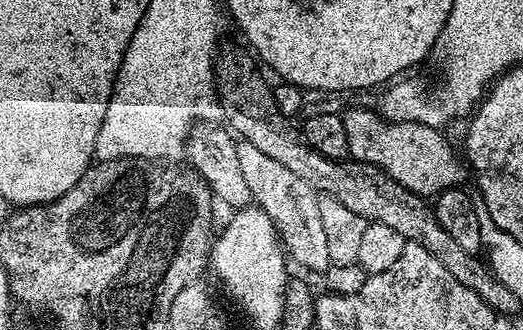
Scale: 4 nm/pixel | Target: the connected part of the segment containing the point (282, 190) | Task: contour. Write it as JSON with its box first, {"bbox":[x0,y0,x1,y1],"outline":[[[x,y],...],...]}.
{"bbox":[236,140,331,271],"outline":[[[239,140],[236,141],[236,146],[241,173],[249,187],[251,201],[265,212],[265,216],[269,216],[269,220],[273,220],[286,257],[294,265],[296,262],[307,270],[326,271],[331,261],[318,208],[320,195],[309,184],[305,184],[305,180],[300,180],[295,173],[289,172],[289,168],[284,168],[277,160],[265,156],[265,152],[253,148],[253,144]]]}

